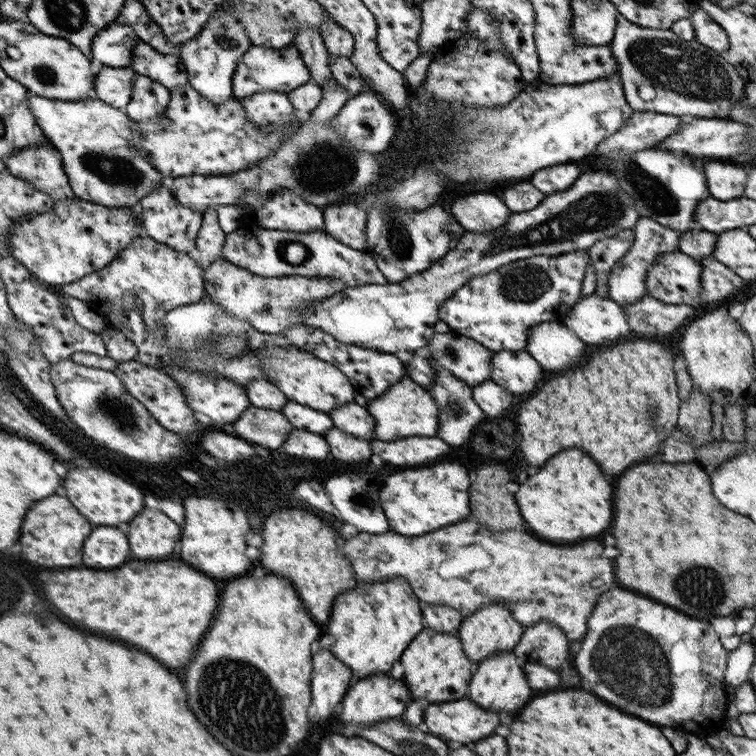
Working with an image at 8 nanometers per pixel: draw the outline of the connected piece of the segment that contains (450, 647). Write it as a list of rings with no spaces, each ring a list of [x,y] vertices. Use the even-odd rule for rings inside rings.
[[[423,628],[403,650],[399,662],[403,666],[403,680],[410,696],[427,702],[449,702],[463,698],[471,678],[473,662],[467,660],[459,640],[451,634],[439,634]]]

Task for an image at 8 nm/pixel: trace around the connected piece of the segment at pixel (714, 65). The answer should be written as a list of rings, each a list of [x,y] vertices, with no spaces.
[[[618,14],[608,47],[617,64],[616,72],[622,82],[625,100],[635,112],[647,111],[680,118],[725,120],[728,118],[732,104],[741,97],[745,97],[744,80],[727,61],[721,58],[719,53],[711,51],[695,40],[681,40],[669,29],[643,28]]]

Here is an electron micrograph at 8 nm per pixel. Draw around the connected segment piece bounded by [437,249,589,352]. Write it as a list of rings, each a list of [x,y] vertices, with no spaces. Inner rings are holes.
[[[584,250],[567,251],[555,256],[530,256],[502,264],[494,271],[470,276],[453,294],[444,300],[438,308],[437,318],[447,324],[449,330],[482,344],[492,352],[500,350],[521,350],[528,328],[541,319],[559,321],[581,296],[581,280],[588,254]]]

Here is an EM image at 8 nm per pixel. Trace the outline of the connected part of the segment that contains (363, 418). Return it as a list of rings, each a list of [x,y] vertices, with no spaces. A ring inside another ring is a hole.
[[[354,402],[341,404],[328,412],[329,419],[333,421],[333,427],[346,432],[347,434],[364,438],[368,442],[372,438],[372,430],[375,427],[373,418],[366,408],[361,408]]]

